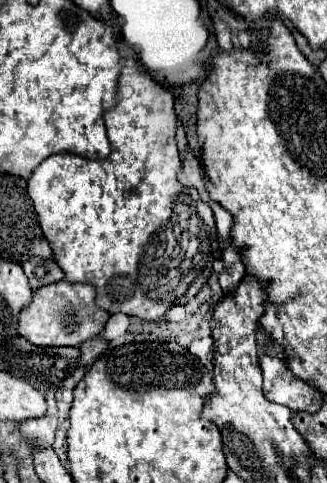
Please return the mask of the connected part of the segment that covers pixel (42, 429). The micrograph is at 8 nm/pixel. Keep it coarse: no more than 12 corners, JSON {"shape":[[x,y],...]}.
{"shape":[[52,391],[44,397],[48,415],[26,419],[20,431],[30,445],[54,443],[58,423]]}

